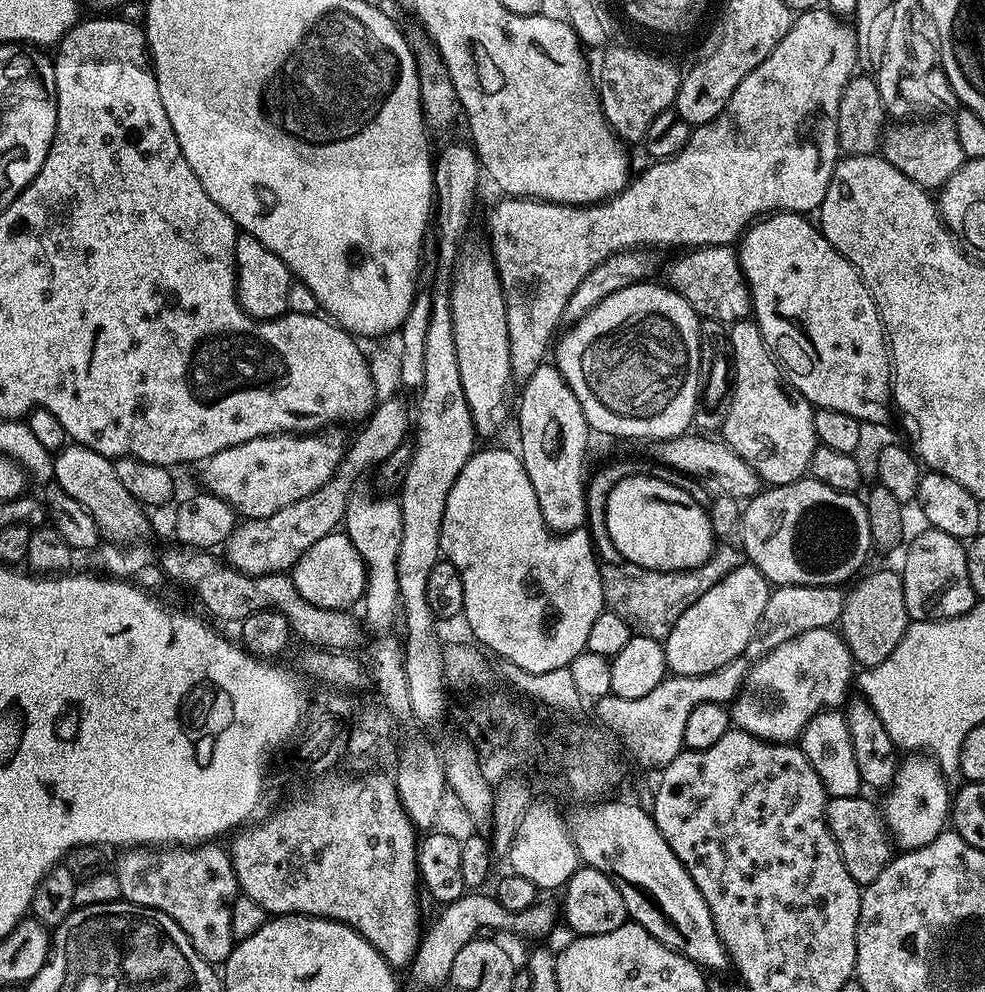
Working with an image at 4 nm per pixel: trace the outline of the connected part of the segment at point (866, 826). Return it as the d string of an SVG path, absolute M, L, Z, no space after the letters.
M867 795L847 796L829 799L826 806L826 822L838 850L842 854L842 862L846 862L846 870L861 886L866 886L886 870L894 855L894 841L889 833L888 825L879 807L876 808L866 798Z

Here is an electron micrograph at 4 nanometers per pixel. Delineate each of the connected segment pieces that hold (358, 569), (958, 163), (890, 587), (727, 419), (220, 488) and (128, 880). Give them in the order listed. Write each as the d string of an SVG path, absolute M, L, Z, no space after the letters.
M337 530L326 534L326 538L318 538L318 542L296 560L290 575L294 586L298 586L298 594L302 594L306 602L314 602L314 606L326 610L348 610L353 607L351 604L359 605L363 601L368 569L354 542L343 531Z
M920 118L915 122L896 122L896 124L887 129L882 137L882 155L884 159L890 162L890 166L894 166L894 170L902 170L902 174L906 174L906 178L910 178L914 182L918 182L918 186L922 186L923 188L929 190L939 190L943 188L944 183L948 181L948 179L957 172L960 167L964 164L965 158L962 154L962 146L958 143L958 130L956 129L955 123L951 119L948 120L924 120L928 118Z
M899 571L872 572L847 591L838 631L848 643L853 661L867 670L890 658L894 646L902 642L902 634L906 634L909 623L903 575Z
M745 318L731 325L726 332L726 344L730 349L730 399L722 425L724 443L732 447L750 470L760 475L765 485L805 479L818 446L813 405L801 392L790 390L755 319Z
M321 430L315 434L277 434L275 436L259 436L250 442L242 442L238 446L230 446L218 454L214 454L203 465L203 487L213 496L228 501L228 504L241 517L249 520L261 520L270 514L278 514L282 506L290 506L322 486L330 482L330 478L338 470L340 461L346 451L346 440L340 430Z
M216 842L197 844L195 846L141 846L119 853L120 861L114 867L114 875L118 878L123 899L130 904L146 906L150 910L158 910L174 922L190 938L194 950L198 950L206 963L213 966L223 965L232 952L234 941L230 930L230 912L238 895L236 871L232 865L232 857L227 847L219 848Z

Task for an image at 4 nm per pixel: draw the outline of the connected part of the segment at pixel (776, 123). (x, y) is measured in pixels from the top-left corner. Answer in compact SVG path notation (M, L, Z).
M824 6L801 11L793 19L786 38L782 38L778 42L778 46L774 46L771 54L754 71L746 74L746 78L742 78L742 82L738 82L738 90L734 90L734 94L730 94L730 102L726 102L722 111L710 122L695 125L692 128L692 137L688 139L686 146L682 146L678 155L672 156L668 160L657 160L649 163L649 168L641 176L633 175L629 179L628 185L617 196L612 196L609 200L601 200L599 204L555 204L545 200L525 200L522 196L500 198L500 201L488 212L488 237L486 240L492 249L496 273L500 275L502 290L504 291L506 318L510 330L513 377L517 381L523 382L528 376L534 374L534 370L545 363L547 356L544 355L547 352L549 355L550 345L557 335L556 327L561 327L562 310L566 310L566 302L570 302L570 294L574 294L574 290L578 290L578 284L590 274L590 270L594 270L594 266L598 266L606 258L619 252L627 252L629 248L691 250L716 247L719 244L735 245L749 225L777 210L801 214L815 213L820 207L822 198L826 198L826 190L830 186L830 178L836 169L836 162L842 156L838 142L838 104L842 102L842 90L857 71L856 64L858 65L856 34L851 23L845 22L836 13L829 12Z

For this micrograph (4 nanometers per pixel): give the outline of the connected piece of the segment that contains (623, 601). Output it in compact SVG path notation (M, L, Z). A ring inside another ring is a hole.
M720 544L712 553L712 557L702 566L689 568L687 572L664 572L663 570L650 570L639 568L636 564L625 563L623 566L604 566L600 569L604 603L607 611L618 614L626 626L630 626L637 636L649 636L663 642L674 630L674 622L706 594L726 578L742 562L742 552L739 547Z

